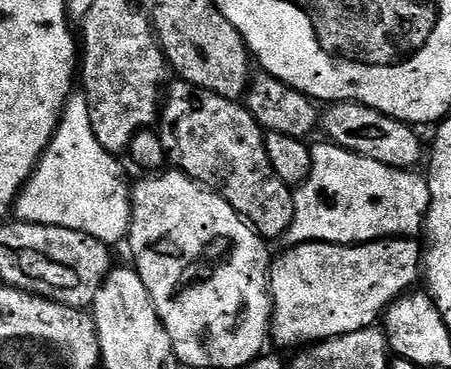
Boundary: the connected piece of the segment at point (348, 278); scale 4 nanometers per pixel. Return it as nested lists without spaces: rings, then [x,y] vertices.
[[[387,238],[370,244],[296,244],[270,265],[270,331],[273,343],[297,349],[332,340],[356,330],[373,328],[394,301],[419,283],[424,272],[424,248],[414,238]]]

